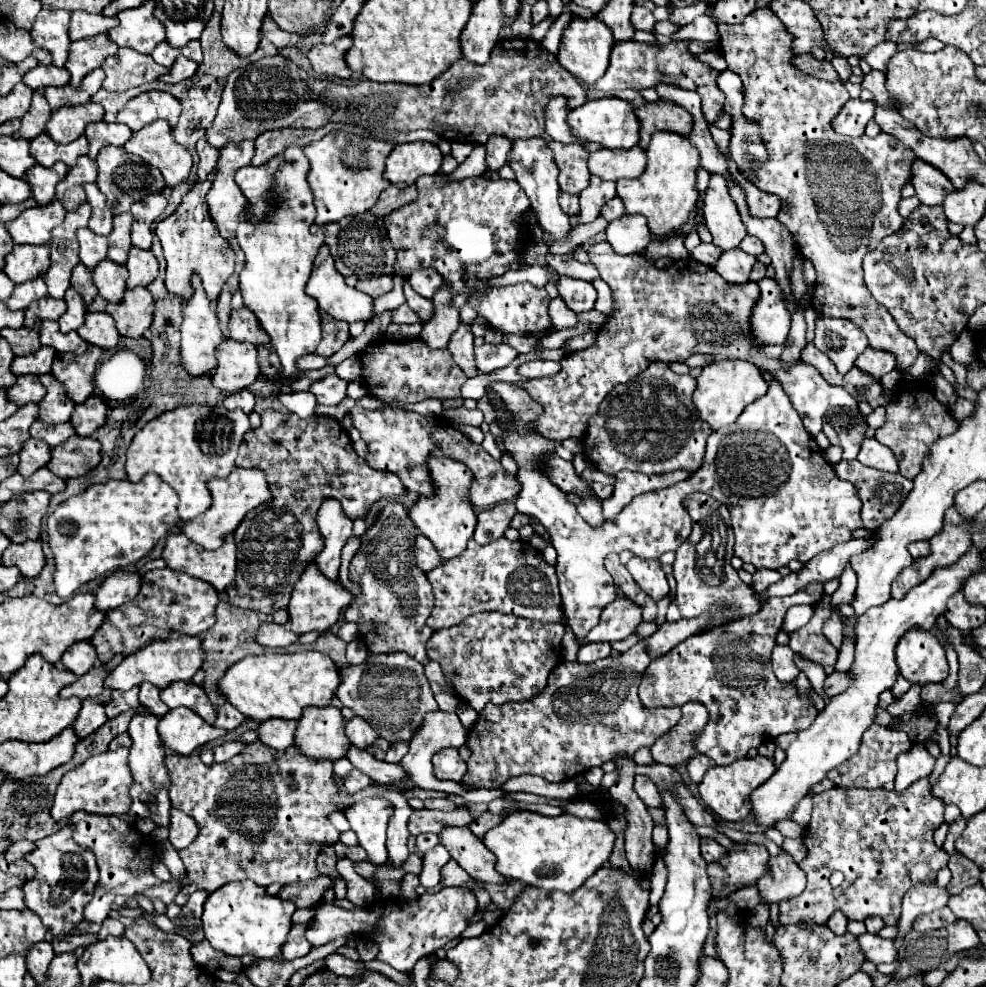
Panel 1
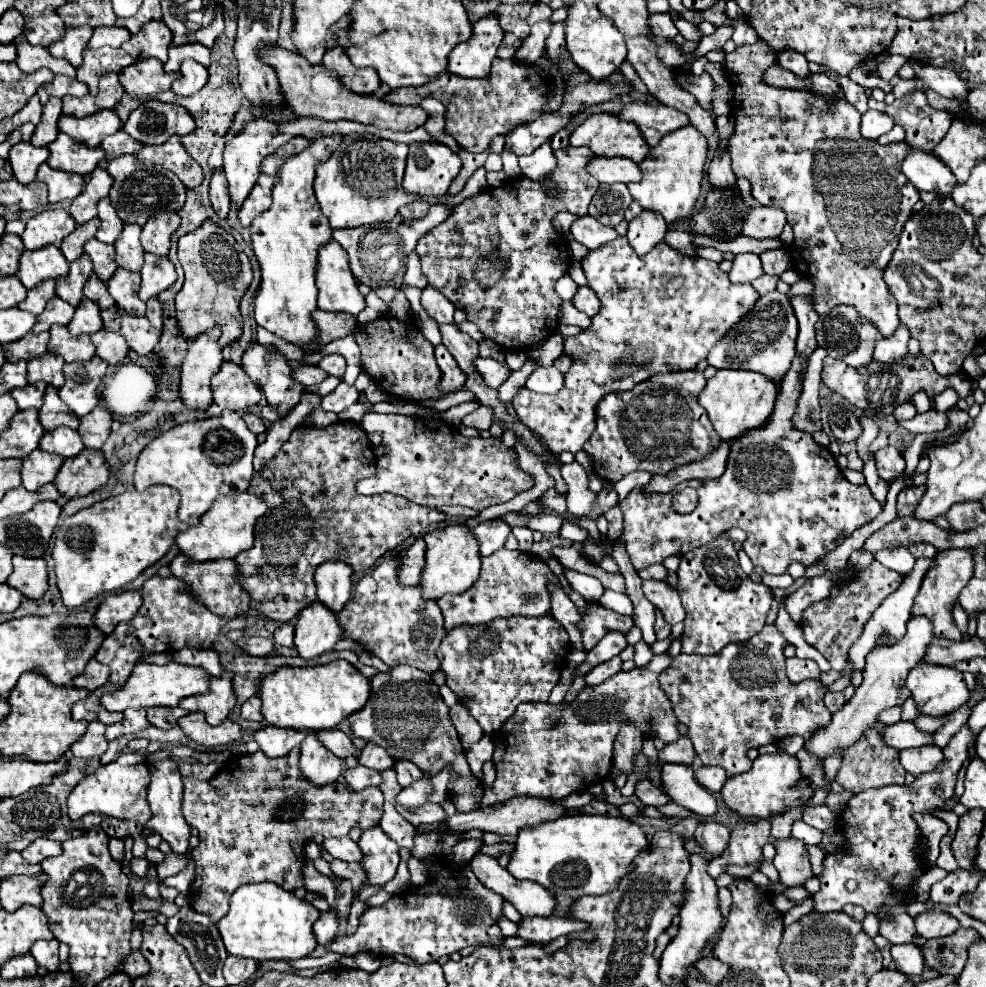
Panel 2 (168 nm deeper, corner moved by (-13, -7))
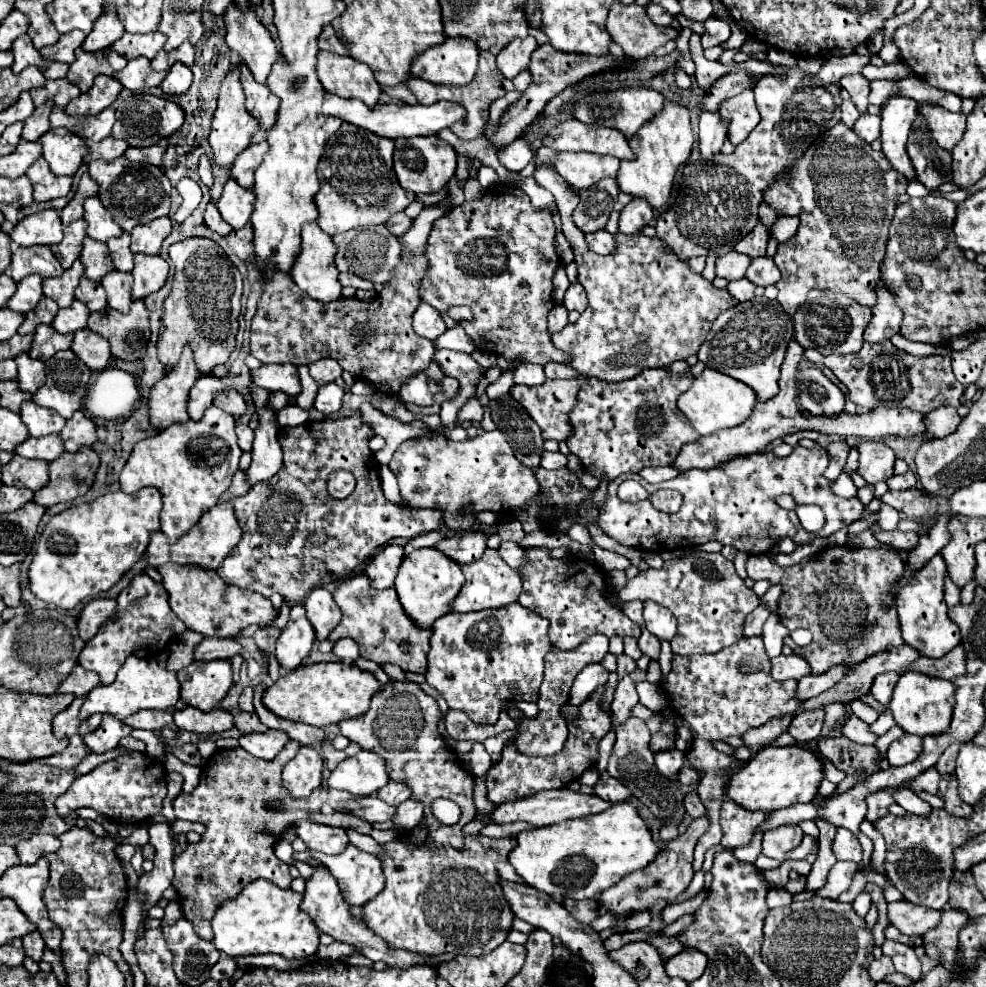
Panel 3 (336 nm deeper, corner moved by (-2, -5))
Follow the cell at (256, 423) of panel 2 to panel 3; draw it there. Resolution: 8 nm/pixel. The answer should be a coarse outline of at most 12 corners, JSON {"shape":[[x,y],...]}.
{"shape":[[236,424],[238,446],[252,450],[254,432],[248,424]]}

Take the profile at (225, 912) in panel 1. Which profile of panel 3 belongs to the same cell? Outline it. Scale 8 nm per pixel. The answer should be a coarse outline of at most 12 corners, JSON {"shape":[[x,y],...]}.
{"shape":[[256,880],[220,904],[214,946],[230,956],[316,954],[302,894]]}

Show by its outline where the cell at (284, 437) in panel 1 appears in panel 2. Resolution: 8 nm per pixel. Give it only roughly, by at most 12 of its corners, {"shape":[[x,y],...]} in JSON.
{"shape":[[357,422],[299,426],[255,474],[235,558],[251,608],[315,602],[327,558],[369,570],[447,520],[375,476]]}

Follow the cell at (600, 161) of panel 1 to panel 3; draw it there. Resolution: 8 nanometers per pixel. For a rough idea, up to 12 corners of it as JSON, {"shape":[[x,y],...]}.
{"shape":[[564,152],[558,174],[576,188],[616,178],[620,160]]}

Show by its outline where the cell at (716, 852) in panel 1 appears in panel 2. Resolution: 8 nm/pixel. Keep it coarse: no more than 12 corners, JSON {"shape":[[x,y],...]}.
{"shape":[[713,818],[699,822],[695,840],[705,852],[723,854],[729,828]]}

